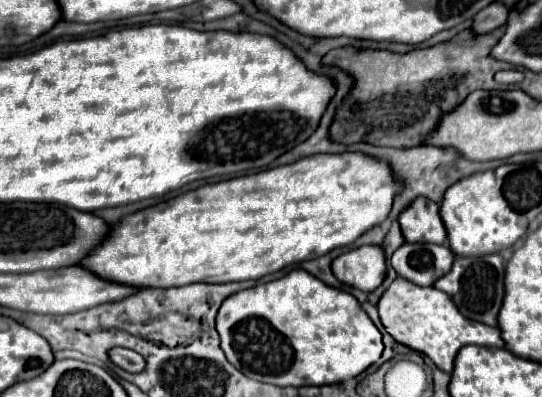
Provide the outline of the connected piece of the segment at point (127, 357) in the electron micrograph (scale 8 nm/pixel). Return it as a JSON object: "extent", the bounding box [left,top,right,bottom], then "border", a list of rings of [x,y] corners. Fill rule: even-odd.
{"extent":[109,347,145,373],"border":[[[115,347],[115,349],[109,351],[109,357],[111,357],[111,361],[113,361],[115,365],[119,365],[121,369],[125,369],[125,371],[129,371],[129,373],[139,373],[139,371],[143,371],[143,367],[145,367],[145,359],[143,359],[139,353],[131,351],[131,349]]]}

